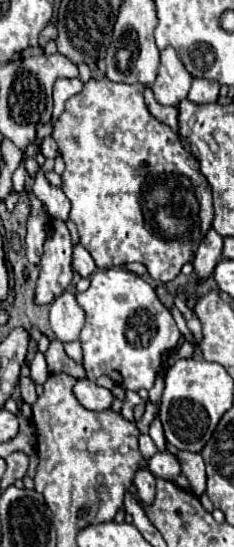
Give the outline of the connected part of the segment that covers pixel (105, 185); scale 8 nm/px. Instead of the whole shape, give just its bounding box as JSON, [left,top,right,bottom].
[53,78,213,282]

